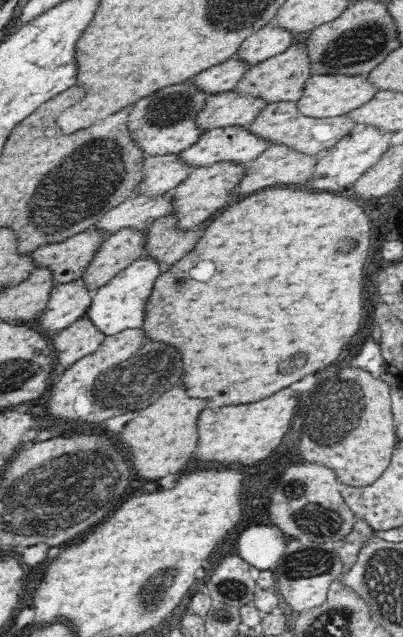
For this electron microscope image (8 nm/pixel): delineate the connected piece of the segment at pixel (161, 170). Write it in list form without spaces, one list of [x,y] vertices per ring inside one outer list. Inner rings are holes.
[[[168,152],[163,154],[148,155],[145,161],[146,179],[138,191],[157,194],[176,188],[194,171],[196,167],[181,156],[181,152]]]

